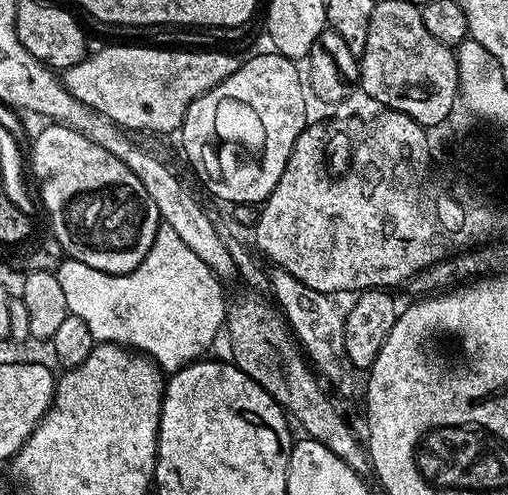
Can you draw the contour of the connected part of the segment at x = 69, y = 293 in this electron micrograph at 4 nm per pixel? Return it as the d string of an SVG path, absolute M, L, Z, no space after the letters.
M165 224L159 225L156 232L156 240L152 240L152 248L148 248L148 256L144 256L144 260L132 272L127 274L109 274L108 272L100 272L96 268L88 268L88 264L84 264L80 260L66 256L61 259L63 262L56 266L56 273L60 280L60 288L64 292L64 300L68 300L68 308L71 314L80 316L80 320L84 320L84 324L88 324L88 332L92 332L95 343L111 342L117 346L127 347L135 352L141 352L163 372L173 372L179 370L181 366L187 366L190 362L201 359L202 354L214 342L217 334L221 335L224 330L226 321L226 308L228 305L228 297L222 292L223 283L218 275L212 272L212 268L208 268L208 264L204 264L204 260L200 260L200 256L196 256L196 252L192 252L192 248L188 248L188 244L184 244L184 240L180 240L176 228L168 228Z

